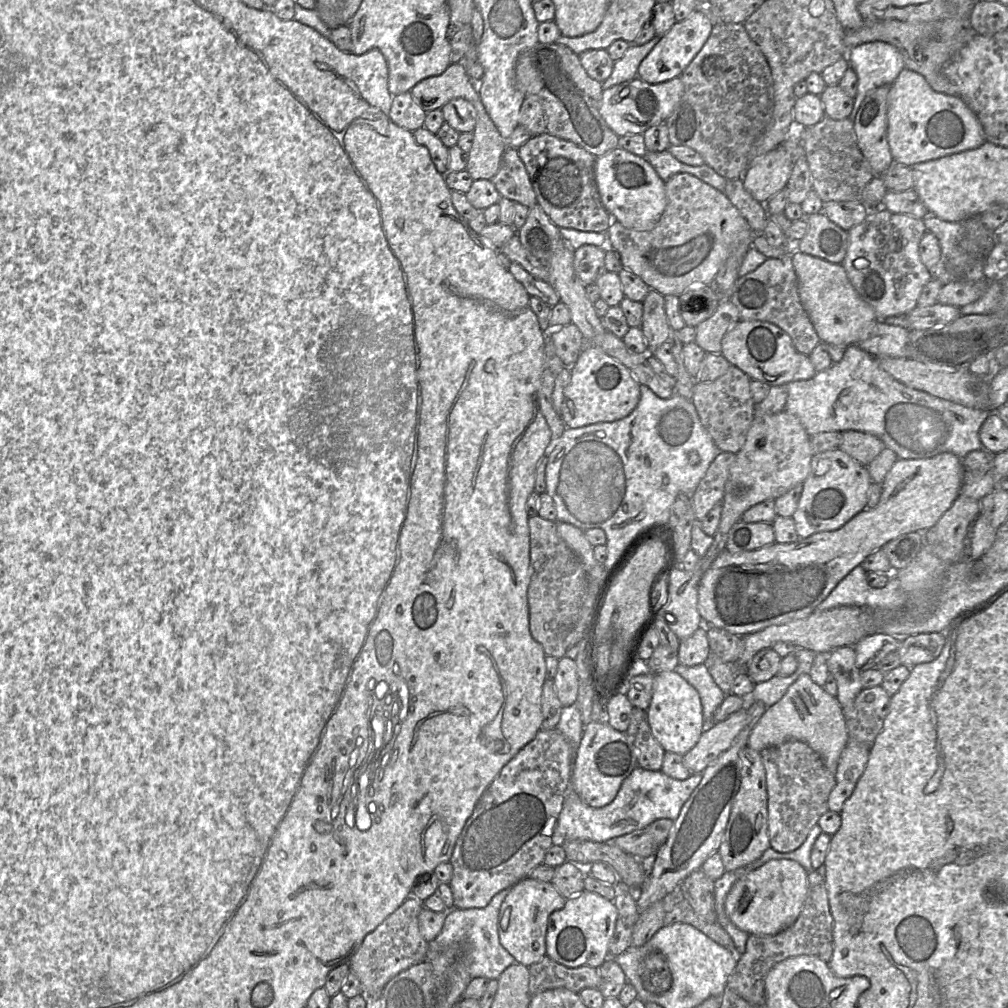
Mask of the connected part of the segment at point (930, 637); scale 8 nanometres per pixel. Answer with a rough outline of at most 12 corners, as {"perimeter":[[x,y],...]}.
{"perimeter":[[942,632],[902,638],[896,652],[911,668],[937,658]]}

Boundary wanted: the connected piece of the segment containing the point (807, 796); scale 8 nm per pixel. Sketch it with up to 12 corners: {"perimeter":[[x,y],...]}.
{"perimeter":[[809,745],[759,753],[770,847],[792,852],[829,810],[835,775]]}

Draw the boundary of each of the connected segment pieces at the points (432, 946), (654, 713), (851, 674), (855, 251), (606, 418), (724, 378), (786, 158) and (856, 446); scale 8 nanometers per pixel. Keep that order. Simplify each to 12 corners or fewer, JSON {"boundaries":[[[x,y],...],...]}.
{"boundaries":[[[500,907],[449,909],[429,956],[463,948],[471,978],[498,979],[517,962],[501,945]],[[654,674],[646,710],[666,752],[685,756],[705,731],[696,689]],[[853,646],[827,655],[841,707],[862,690]],[[879,208],[846,231],[841,266],[879,320],[933,277],[924,219]],[[589,346],[570,367],[568,428],[613,422],[640,399],[630,370]],[[734,365],[695,381],[691,400],[721,452],[738,453],[755,416]],[[780,145],[749,164],[745,190],[765,204],[786,187],[794,161]],[[857,430],[841,432],[839,449],[867,466],[886,446]]]}

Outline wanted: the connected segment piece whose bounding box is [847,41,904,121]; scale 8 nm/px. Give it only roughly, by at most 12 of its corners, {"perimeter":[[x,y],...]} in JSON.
{"perimeter":[[885,42],[847,50],[858,86],[849,119],[866,94],[892,84],[904,69]]}

